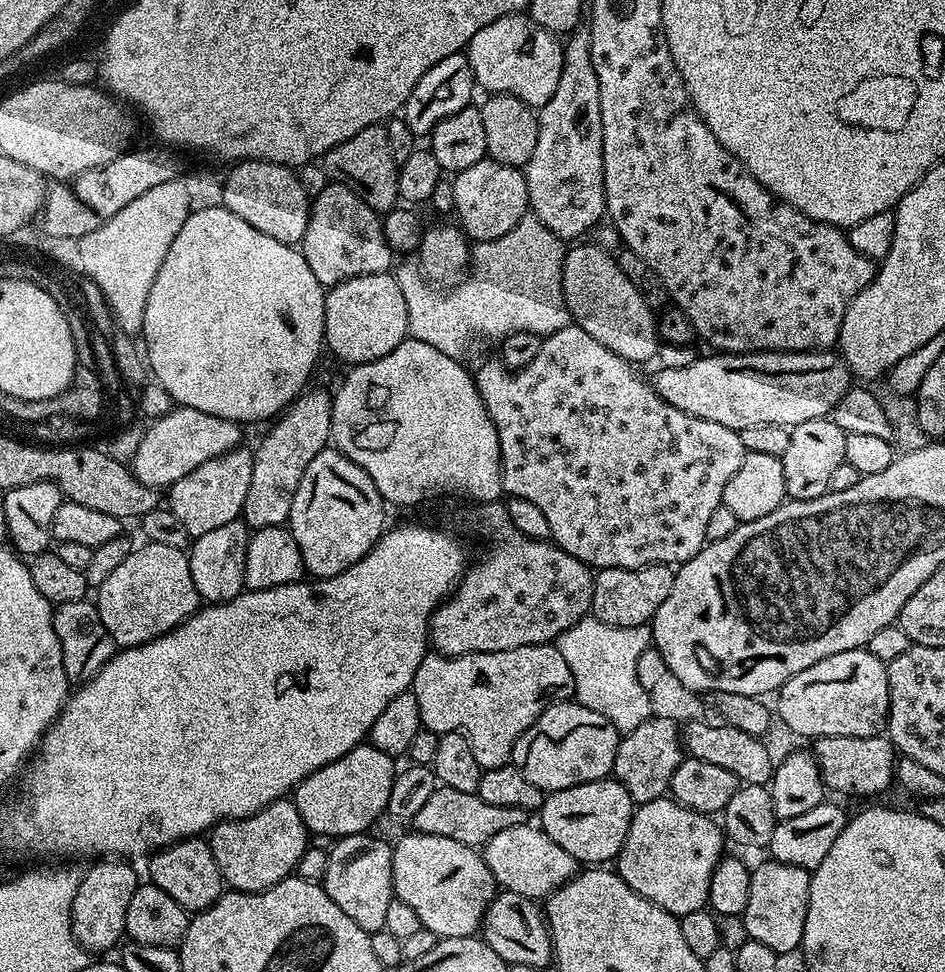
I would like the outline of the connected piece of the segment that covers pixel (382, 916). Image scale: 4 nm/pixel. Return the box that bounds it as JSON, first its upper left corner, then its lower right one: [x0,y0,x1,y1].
[322,832,394,934]

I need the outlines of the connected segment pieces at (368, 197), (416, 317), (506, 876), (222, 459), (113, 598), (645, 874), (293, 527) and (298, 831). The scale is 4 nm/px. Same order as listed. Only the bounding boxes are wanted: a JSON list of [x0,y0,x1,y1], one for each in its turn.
[[322,124,400,214],[394,214,570,361],[482,822,578,902],[166,446,254,537],[94,542,202,649],[614,798,726,918],[286,446,385,578],[210,798,310,892]]

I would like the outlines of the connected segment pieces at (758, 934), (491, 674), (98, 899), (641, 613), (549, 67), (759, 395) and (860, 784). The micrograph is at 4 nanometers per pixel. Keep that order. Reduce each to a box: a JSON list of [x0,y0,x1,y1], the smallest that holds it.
[[743,858,812,954],[410,642,576,770],[72,858,138,954],[591,564,673,626],[466,14,563,110],[650,350,854,429],[814,735,898,796]]

